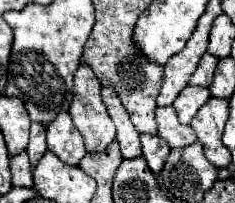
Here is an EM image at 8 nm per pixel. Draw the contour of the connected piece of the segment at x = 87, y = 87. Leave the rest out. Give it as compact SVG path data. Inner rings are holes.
M81 62L75 70L73 100L69 106L73 124L85 138L87 152L103 152L115 138L115 126L101 102L101 84L91 66Z

